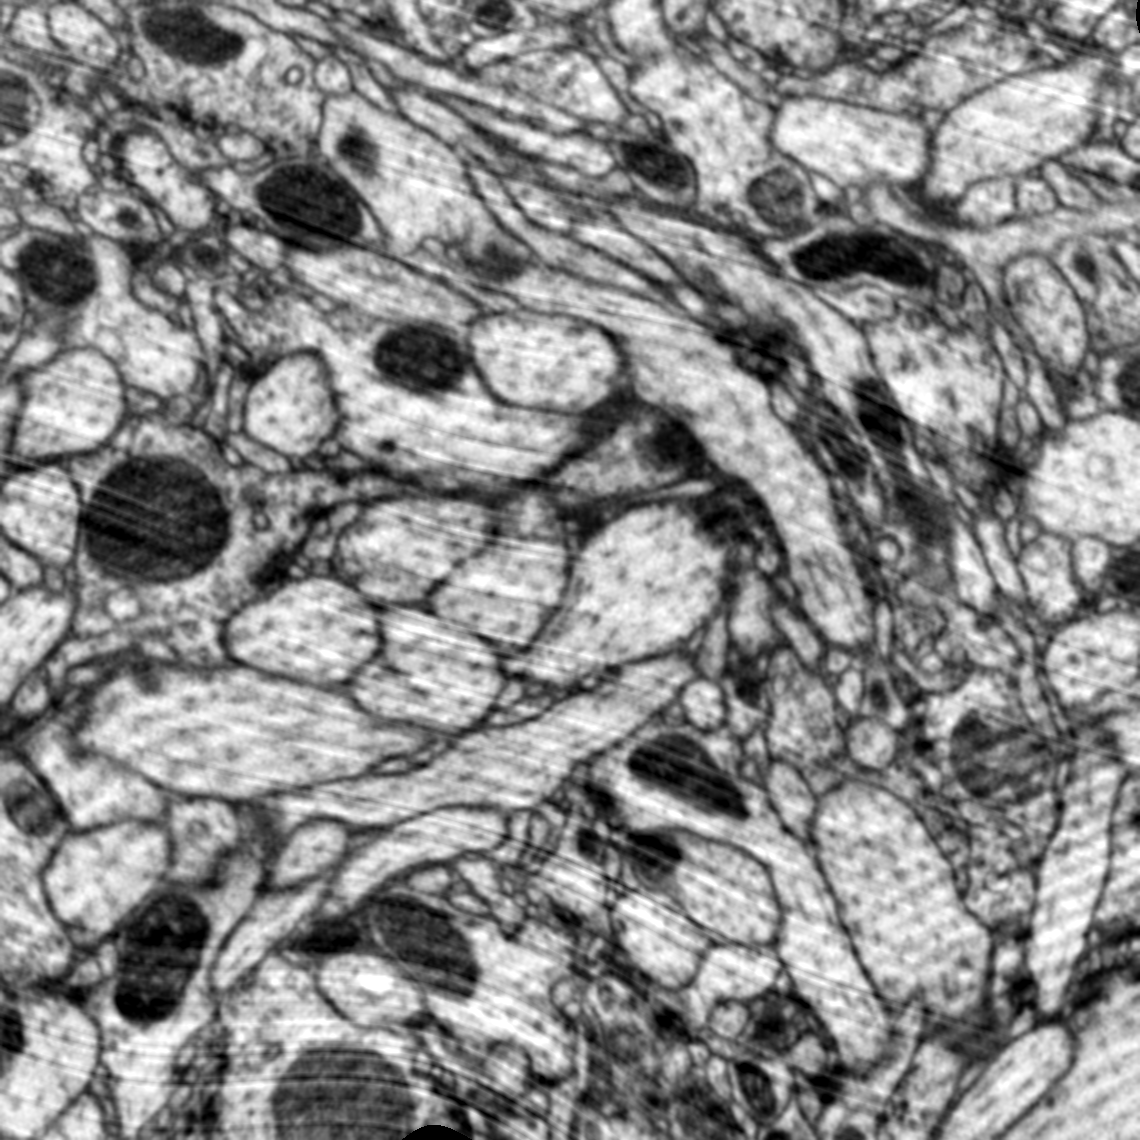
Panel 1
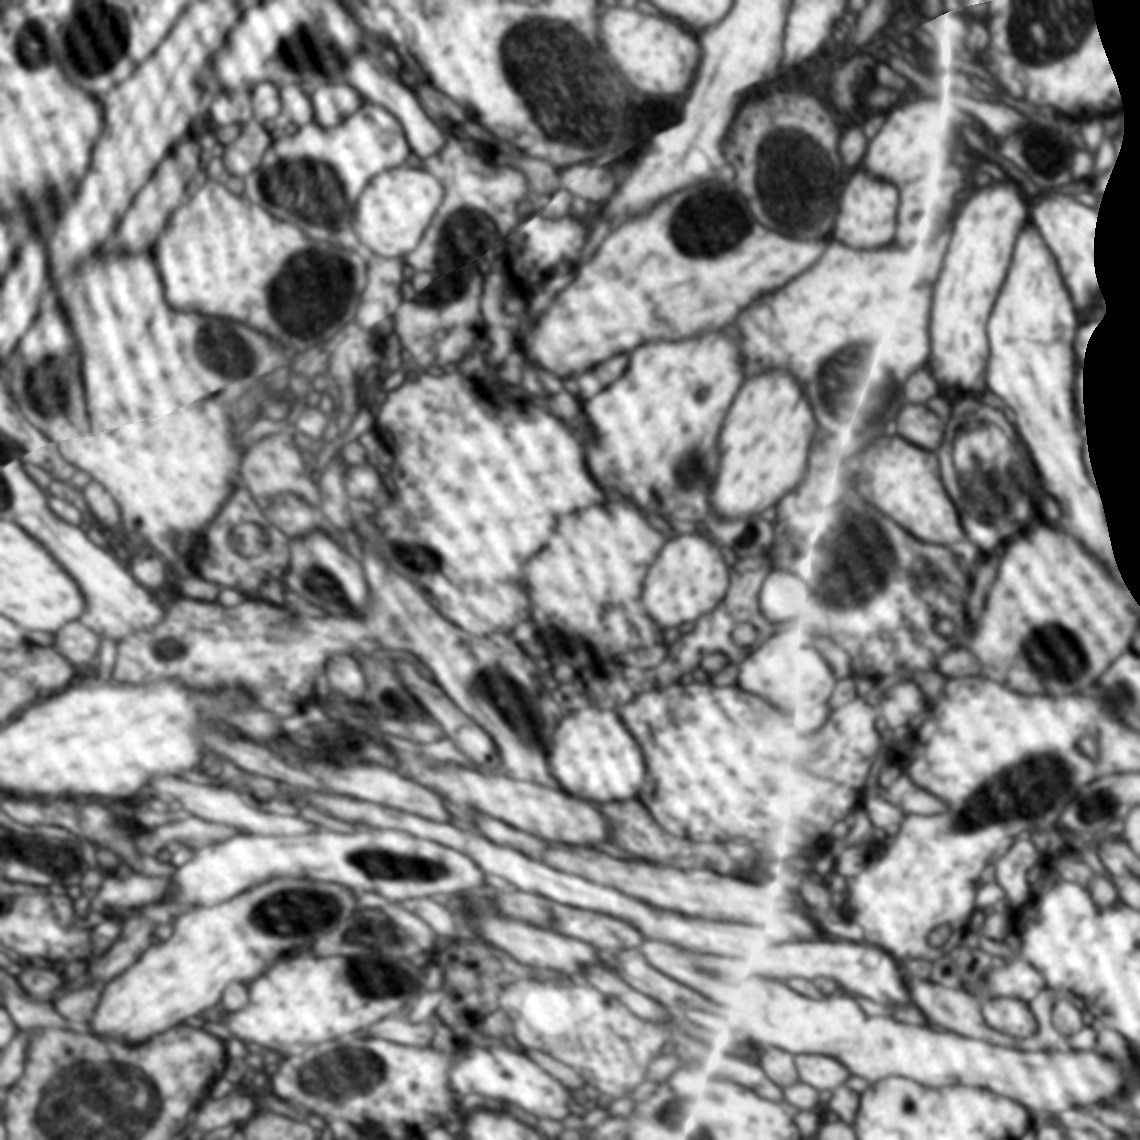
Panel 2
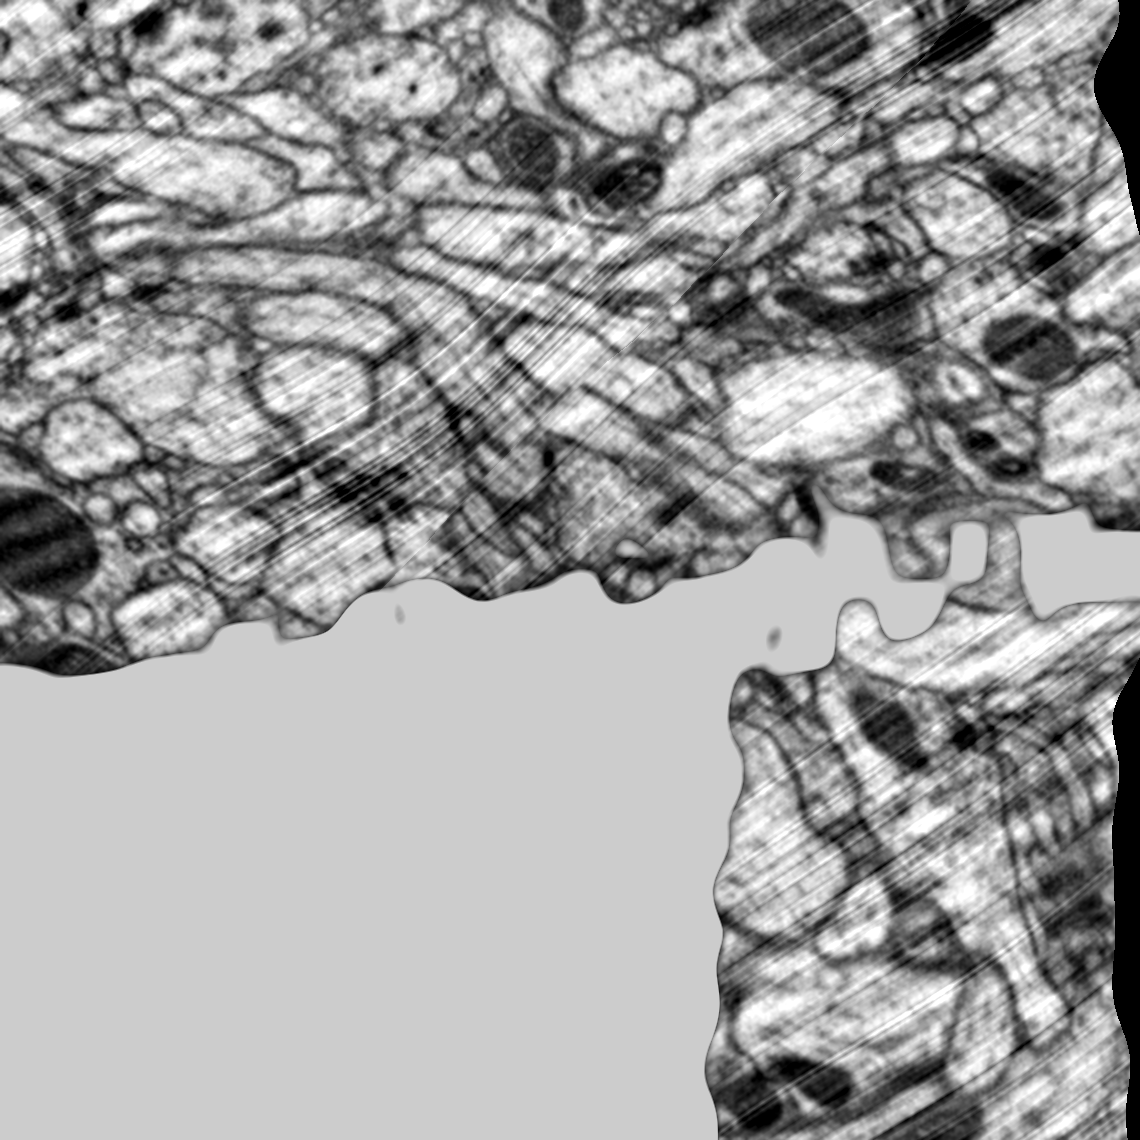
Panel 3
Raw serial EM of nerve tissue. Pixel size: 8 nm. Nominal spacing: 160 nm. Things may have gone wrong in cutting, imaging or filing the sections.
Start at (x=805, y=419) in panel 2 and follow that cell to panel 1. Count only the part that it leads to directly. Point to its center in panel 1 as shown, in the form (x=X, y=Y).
(x=316, y=630)

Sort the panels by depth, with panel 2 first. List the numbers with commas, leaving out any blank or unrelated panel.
2, 3, 1

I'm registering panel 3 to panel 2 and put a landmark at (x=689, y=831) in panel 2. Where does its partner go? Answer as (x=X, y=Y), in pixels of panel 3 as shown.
(x=196, y=324)

